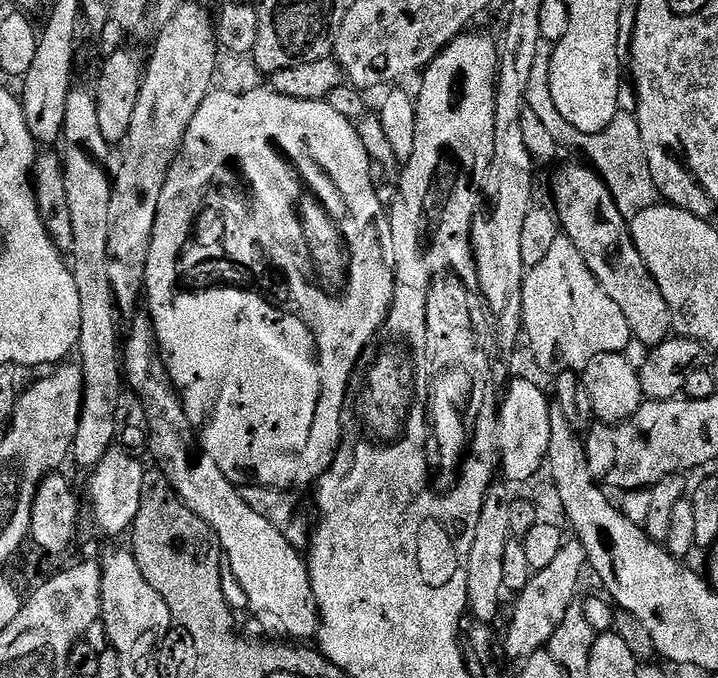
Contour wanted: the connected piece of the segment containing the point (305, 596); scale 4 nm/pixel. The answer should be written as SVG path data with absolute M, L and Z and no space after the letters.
M140 314L135 317L136 321L128 328L128 337L127 334L123 337L122 340L122 375L126 381L127 387L131 391L135 392L136 396L142 402L142 410L146 410L146 422L148 423L148 447L147 451L152 452L152 456L156 459L155 467L162 474L166 474L166 478L170 482L170 486L173 490L176 491L177 496L180 497L180 500L186 505L190 511L194 514L198 514L198 518L202 518L210 527L212 527L213 532L216 533L216 539L220 546L220 551L222 553L223 559L226 561L227 567L228 564L232 567L232 576L234 579L240 583L240 588L242 591L248 595L248 602L252 606L253 610L257 612L258 615L262 616L266 620L273 620L282 631L285 632L285 637L291 638L296 642L308 642L308 640L317 635L320 630L320 605L316 602L316 595L312 589L312 579L308 573L308 566L305 560L305 557L301 555L297 548L290 546L290 542L286 542L284 535L275 528L275 526L267 520L262 514L258 514L258 510L250 510L250 506L246 506L246 502L242 498L240 493L240 488L237 485L232 484L226 478L226 474L222 474L222 470L218 470L218 466L214 462L214 458L210 458L202 451L193 426L190 421L186 418L186 410L184 409L184 401L181 400L179 392L176 391L176 386L173 384L170 374L166 369L164 369L164 358L160 355L159 348L156 347L156 331L152 325L151 319L147 315Z

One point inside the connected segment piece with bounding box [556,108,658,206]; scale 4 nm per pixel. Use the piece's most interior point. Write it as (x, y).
(617, 153)

